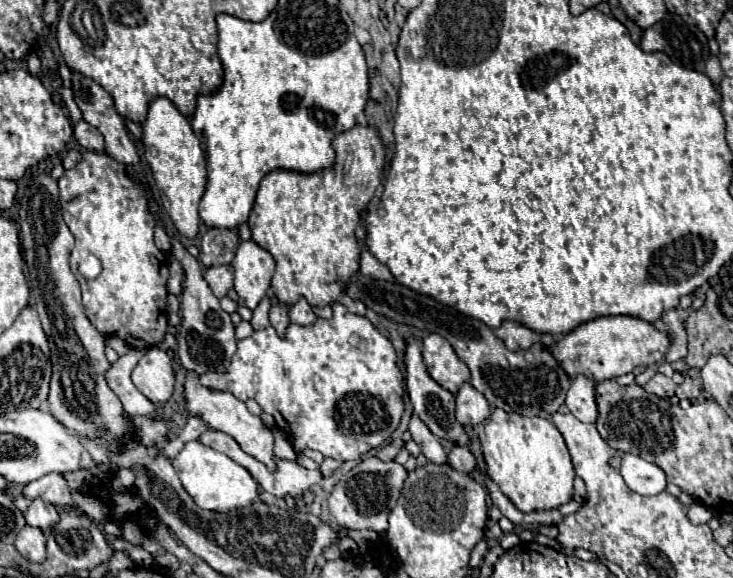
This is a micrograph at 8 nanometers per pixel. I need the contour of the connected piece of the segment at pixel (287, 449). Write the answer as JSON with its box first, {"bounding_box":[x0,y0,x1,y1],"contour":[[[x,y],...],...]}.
{"bounding_box":[273,429,297,461],"contour":[[[273,429],[273,433],[275,433],[275,457],[279,457],[279,459],[289,459],[289,461],[297,461],[295,449],[293,449],[293,445],[289,443],[289,439],[287,439],[279,429]]]}

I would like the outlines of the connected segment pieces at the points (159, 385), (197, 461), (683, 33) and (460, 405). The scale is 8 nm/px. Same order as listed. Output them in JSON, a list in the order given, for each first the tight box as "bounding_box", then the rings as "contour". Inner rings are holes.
[{"bounding_box":[131,347,175,405],"contour":[[[151,347],[133,369],[131,381],[155,405],[165,403],[171,397],[175,383],[171,357],[165,351]]]},{"bounding_box":[173,441,259,513],"contour":[[[199,441],[185,443],[183,449],[177,453],[177,457],[173,459],[173,467],[181,479],[181,485],[193,497],[195,505],[201,509],[229,513],[231,509],[239,509],[253,503],[259,495],[257,481],[249,475],[247,469],[237,465],[225,453],[219,453]]]},{"bounding_box":[639,15,709,71],"contour":[[[667,15],[669,17],[663,17],[643,33],[639,47],[643,51],[665,51],[675,63],[703,71],[709,55],[707,39],[703,39],[703,35],[695,35],[679,15]]]},{"bounding_box":[455,383,491,427],"contour":[[[463,383],[455,393],[455,417],[463,427],[473,427],[483,423],[489,411],[491,405],[487,403],[487,399],[469,383]]]}]

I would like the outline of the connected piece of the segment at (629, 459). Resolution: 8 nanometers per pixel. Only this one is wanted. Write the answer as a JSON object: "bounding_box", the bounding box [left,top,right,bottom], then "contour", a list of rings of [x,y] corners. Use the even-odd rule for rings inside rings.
{"bounding_box":[619,453,667,495],"contour":[[[621,453],[619,473],[625,479],[625,483],[639,495],[657,495],[667,485],[665,473],[657,465],[645,461],[637,455]]]}

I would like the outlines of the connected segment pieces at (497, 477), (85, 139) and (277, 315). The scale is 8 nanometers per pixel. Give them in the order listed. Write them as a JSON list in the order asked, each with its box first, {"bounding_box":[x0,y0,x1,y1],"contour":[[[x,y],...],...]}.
[{"bounding_box":[483,409,573,513],"contour":[[[495,409],[489,421],[485,423],[485,443],[483,443],[483,457],[487,463],[487,477],[499,485],[503,495],[523,513],[533,511],[551,511],[557,509],[573,499],[573,463],[565,441],[557,427],[543,419],[543,417],[523,417],[517,413],[505,413],[503,409]]]},{"bounding_box":[73,121,105,151],"contour":[[[87,121],[75,123],[75,125],[73,125],[73,131],[75,131],[75,139],[79,141],[81,147],[91,149],[91,151],[103,151],[103,149],[105,149],[103,135],[101,135],[93,125],[89,125]]]},{"bounding_box":[269,303,289,335],"contour":[[[273,303],[271,311],[269,311],[269,321],[271,321],[273,329],[277,331],[277,335],[285,335],[287,327],[289,327],[289,307]]]}]

